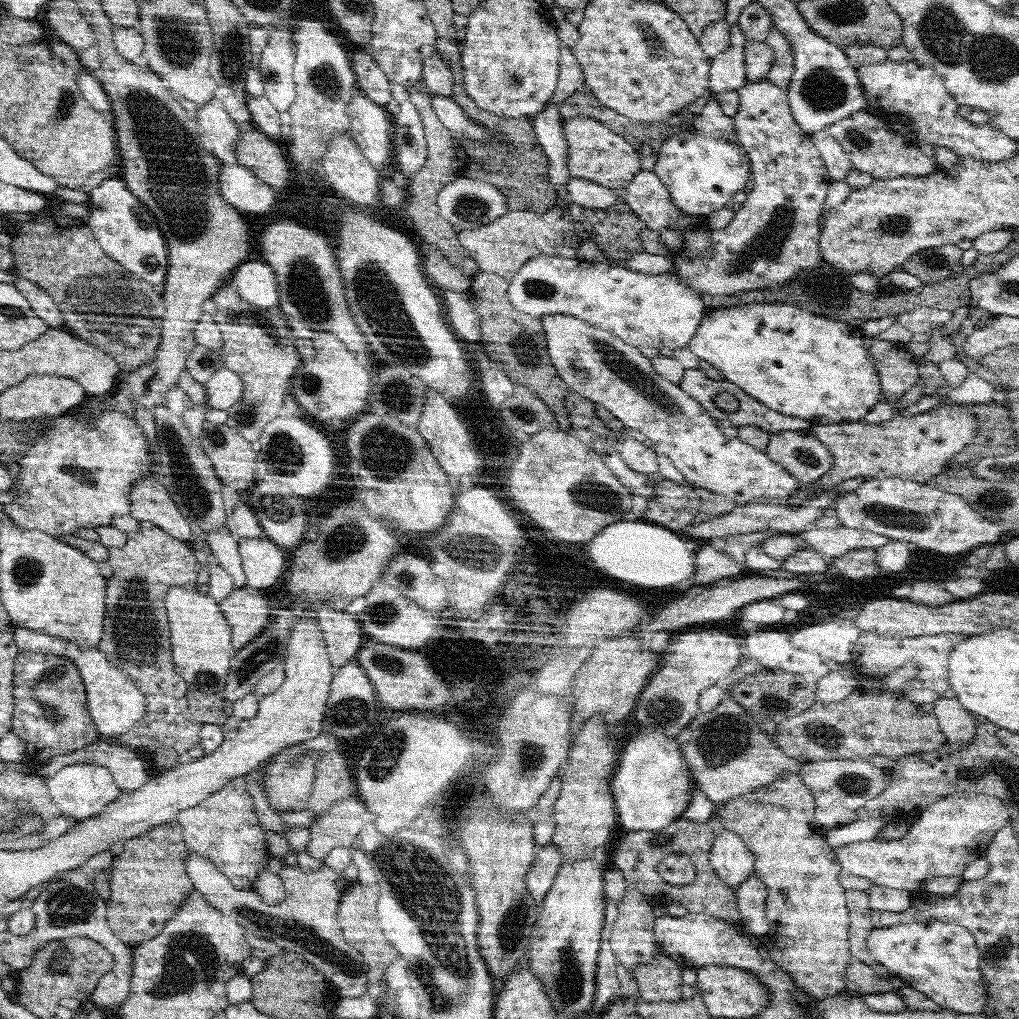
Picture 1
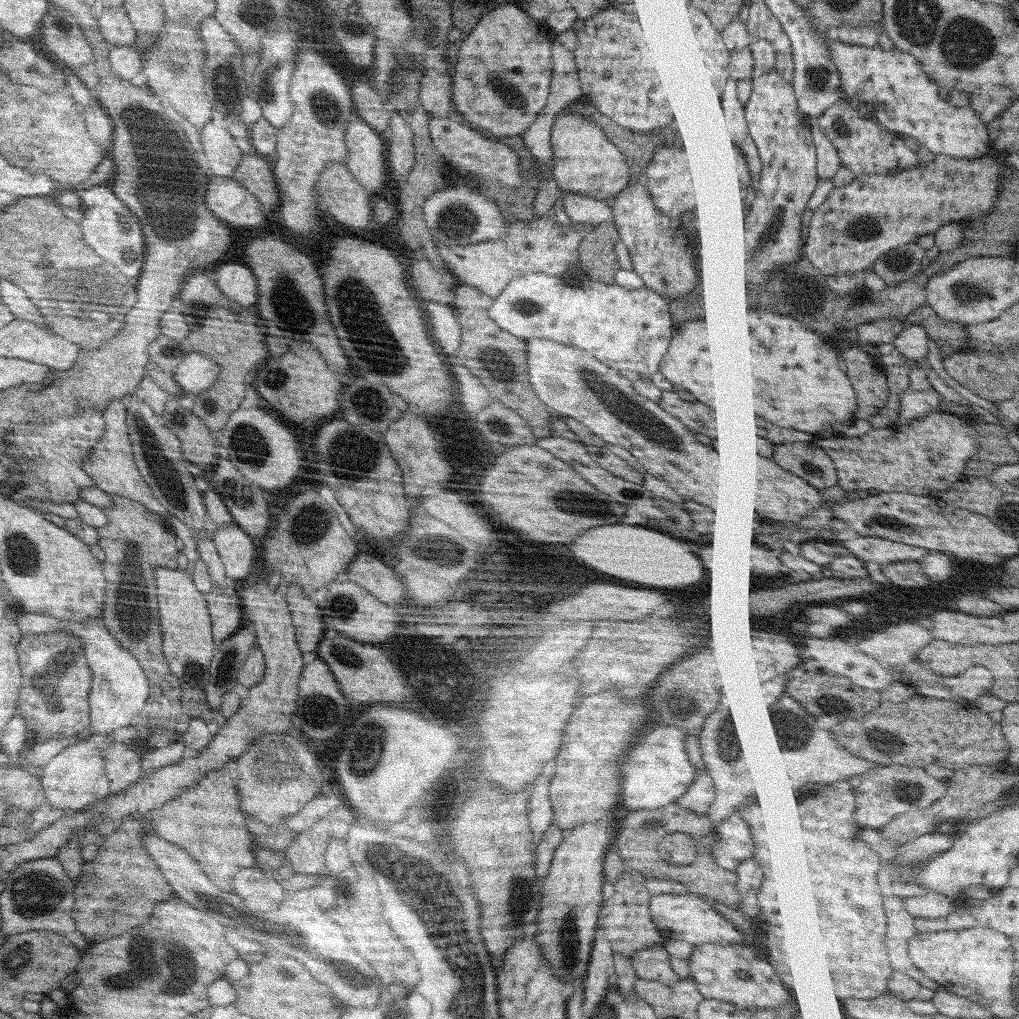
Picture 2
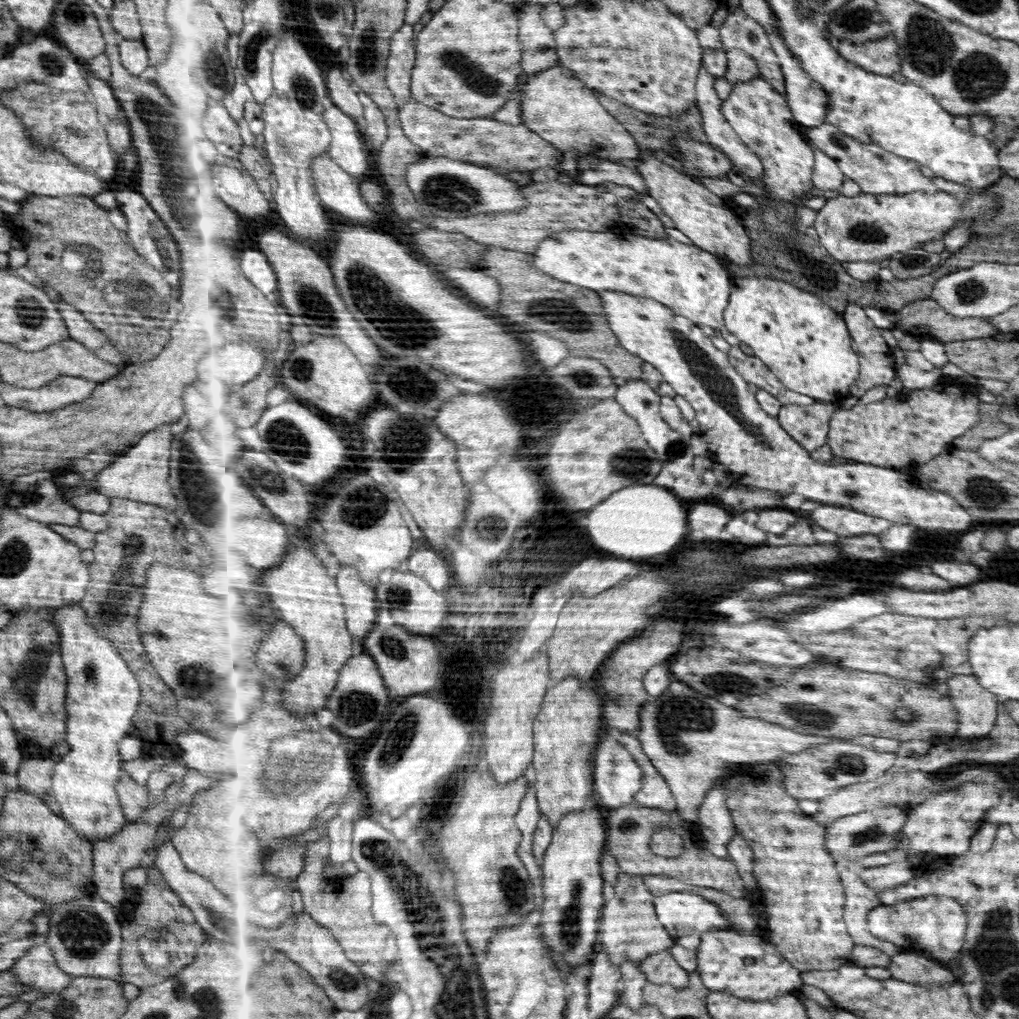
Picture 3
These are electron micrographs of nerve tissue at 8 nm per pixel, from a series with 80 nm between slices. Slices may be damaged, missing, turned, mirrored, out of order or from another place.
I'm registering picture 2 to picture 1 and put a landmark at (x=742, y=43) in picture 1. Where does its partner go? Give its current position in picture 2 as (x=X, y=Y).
(x=754, y=34)

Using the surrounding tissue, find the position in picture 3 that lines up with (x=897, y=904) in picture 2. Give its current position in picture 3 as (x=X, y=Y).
(x=855, y=874)

